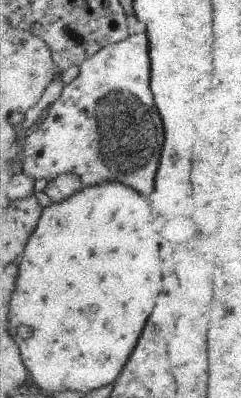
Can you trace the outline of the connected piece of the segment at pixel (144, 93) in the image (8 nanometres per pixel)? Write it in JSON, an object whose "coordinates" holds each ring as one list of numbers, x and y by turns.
{"coordinates":[[147,32,138,33,106,46,84,62,76,79,65,87,59,99,50,106,45,121,26,133,23,170,32,178,45,178,47,181,62,174,78,174,86,186,124,182,140,190,144,196,152,196,156,190,164,140,164,122,152,88,150,40]]}

